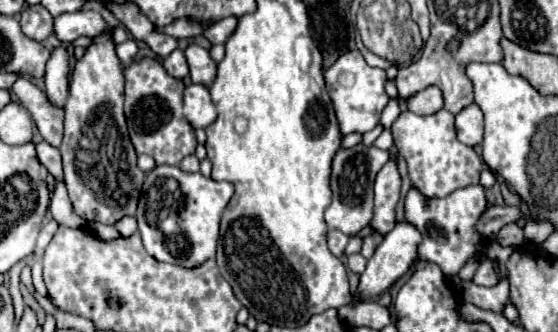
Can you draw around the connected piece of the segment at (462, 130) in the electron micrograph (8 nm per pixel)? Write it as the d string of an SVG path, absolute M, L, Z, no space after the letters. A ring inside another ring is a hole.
M476 103L464 107L458 115L456 115L456 133L458 139L464 145L478 145L482 143L482 131L484 131L484 123L482 123L482 111Z

